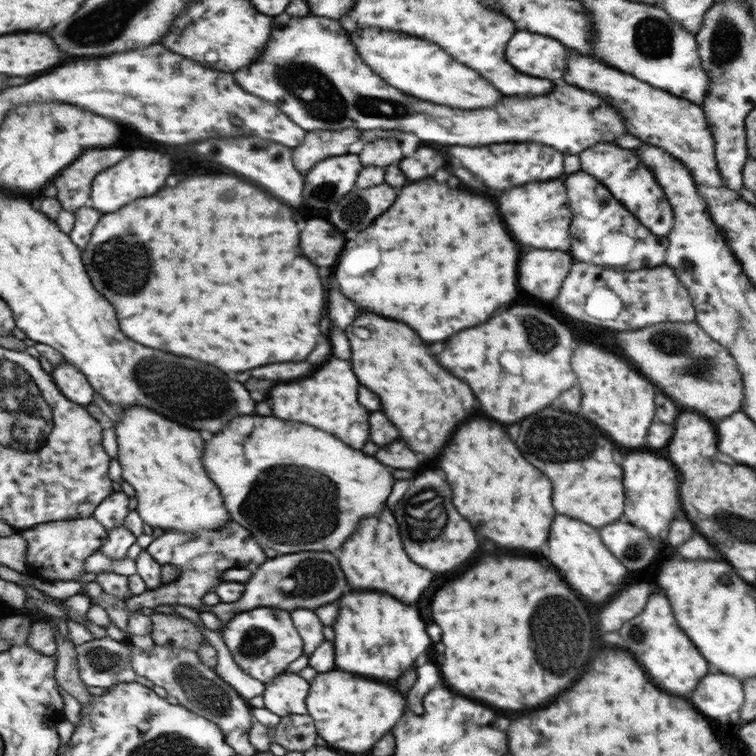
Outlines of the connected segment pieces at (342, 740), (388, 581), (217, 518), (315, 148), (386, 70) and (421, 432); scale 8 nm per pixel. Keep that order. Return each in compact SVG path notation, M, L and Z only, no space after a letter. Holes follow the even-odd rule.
M339 670L316 673L309 684L307 700L308 715L315 722L317 734L333 748L345 752L369 750L403 714L403 698L395 690L395 682L371 682L355 674Z
M385 510L385 514L379 514L377 518L367 518L365 526L361 526L361 530L357 530L357 534L353 534L353 538L349 538L345 546L342 545L341 549L335 551L335 555L338 559L341 558L341 570L345 570L345 578L349 578L349 586L353 586L353 590L383 592L405 604L417 602L417 598L421 596L421 592L429 586L433 578L431 572L413 564L403 552L397 522L389 514L389 510ZM379 524L387 526L387 532L389 532L387 538L381 538L375 534L379 530L377 528ZM337 552L341 554L337 556Z
M133 408L123 414L121 422L117 422L117 436L119 449L119 462L123 467L123 478L137 492L138 500L135 509L144 522L153 528L161 528L164 532L177 530L177 532L191 532L199 534L209 530L221 530L231 522L231 516L227 512L223 494L219 486L209 478L203 456L205 456L205 440L197 430L191 430L187 426L181 426L173 420L163 418L161 414L149 410L149 408Z
M317 130L311 138L307 138L307 142L301 142L297 148L293 148L293 166L301 170L303 176L315 162L327 156L351 154L355 150L361 150L363 142L359 136L359 130Z
M361 28L361 32L347 32L353 34L353 45L357 48L361 60L369 65L371 70L375 71L385 83L389 86L397 87L397 90L403 91L405 94L413 95L417 98L425 98L429 102L441 102L445 106L457 106L461 110L471 110L471 108L487 108L493 106L501 94L487 82L480 74L475 74L476 70L472 67L465 66L464 63L457 62L447 51L427 40L421 38L407 36L401 32L389 32L389 30Z
M359 312L353 326L369 332L367 338L353 338L357 342L351 342L351 362L357 378L361 378L361 386L379 396L381 412L397 428L399 438L407 440L405 446L409 450L427 456L439 454L455 428L471 416L475 398L467 384L437 366L427 346L405 324Z

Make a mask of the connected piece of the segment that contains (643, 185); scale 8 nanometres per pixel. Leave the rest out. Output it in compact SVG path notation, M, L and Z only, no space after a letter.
M597 144L578 154L580 171L593 175L602 184L608 187L614 198L632 211L636 218L653 234L665 237L673 226L673 211L666 200L663 189L659 187L653 173L644 166L641 158L631 150L619 148L615 144Z

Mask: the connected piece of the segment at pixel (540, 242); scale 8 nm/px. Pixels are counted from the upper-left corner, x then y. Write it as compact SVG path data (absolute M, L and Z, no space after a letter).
M559 180L549 182L531 182L519 188L511 188L497 198L497 210L501 210L501 218L505 218L505 226L513 230L513 238L519 244L531 248L547 248L547 250L567 250L569 248L569 208L567 208L566 188Z

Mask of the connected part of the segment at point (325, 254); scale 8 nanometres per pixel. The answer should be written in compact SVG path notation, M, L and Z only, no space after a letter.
M311 218L305 222L299 234L299 246L303 256L315 266L329 266L335 262L343 240L339 232L325 220Z

